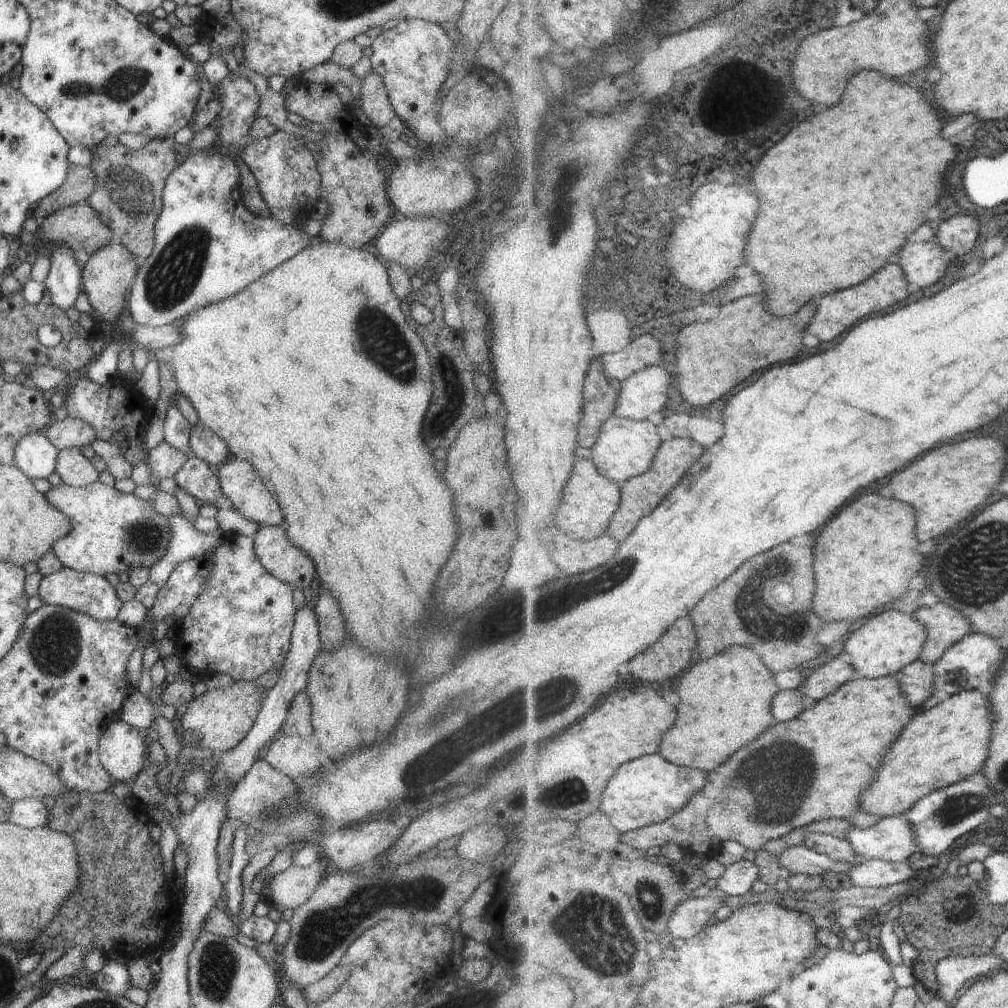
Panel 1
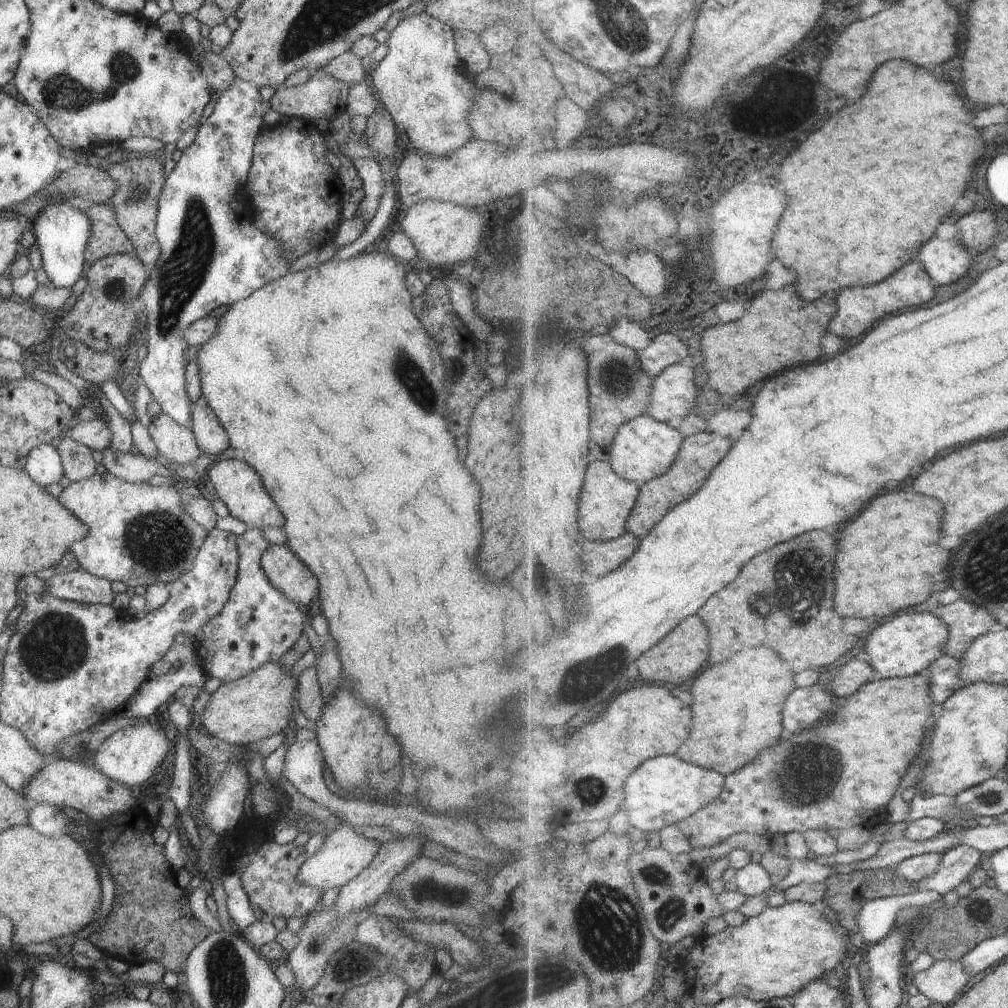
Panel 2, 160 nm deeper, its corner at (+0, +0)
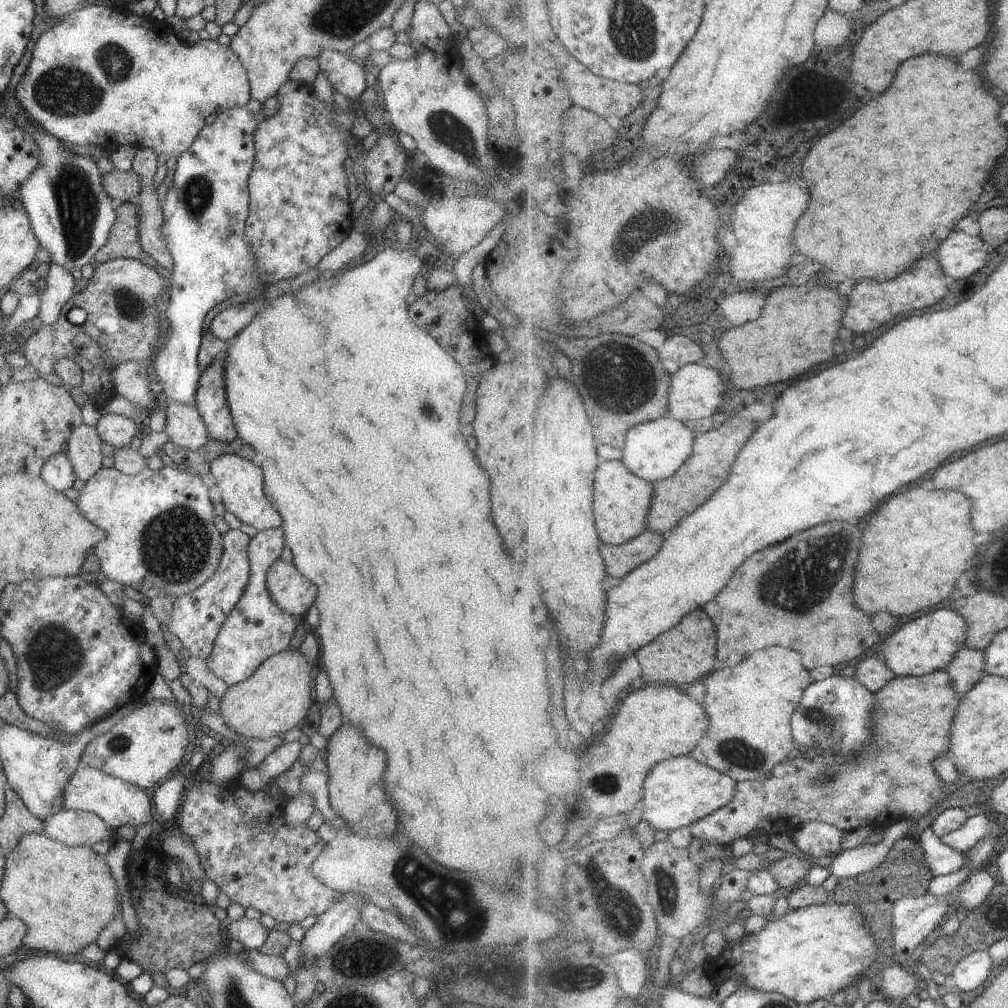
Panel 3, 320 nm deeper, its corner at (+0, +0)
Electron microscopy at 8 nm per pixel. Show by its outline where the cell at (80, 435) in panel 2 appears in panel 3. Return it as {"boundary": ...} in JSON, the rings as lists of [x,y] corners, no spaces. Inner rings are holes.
{"boundary":[[[114,413],[101,415],[94,428],[99,440],[113,448],[129,445],[131,438],[136,436],[135,430],[137,430],[131,418]]]}

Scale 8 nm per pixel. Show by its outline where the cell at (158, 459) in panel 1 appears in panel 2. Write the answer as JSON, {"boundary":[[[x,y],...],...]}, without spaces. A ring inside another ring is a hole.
{"boundary":[[[161,413],[148,416],[147,430],[155,444],[156,452],[171,464],[187,464],[200,456],[193,432],[189,427],[175,424],[169,416]]]}

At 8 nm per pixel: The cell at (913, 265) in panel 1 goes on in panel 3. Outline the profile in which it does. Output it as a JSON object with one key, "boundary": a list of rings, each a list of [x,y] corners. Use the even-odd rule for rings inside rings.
{"boundary":[[[953,232],[935,255],[948,281],[963,280],[985,268],[991,260],[989,248],[980,235]]]}

